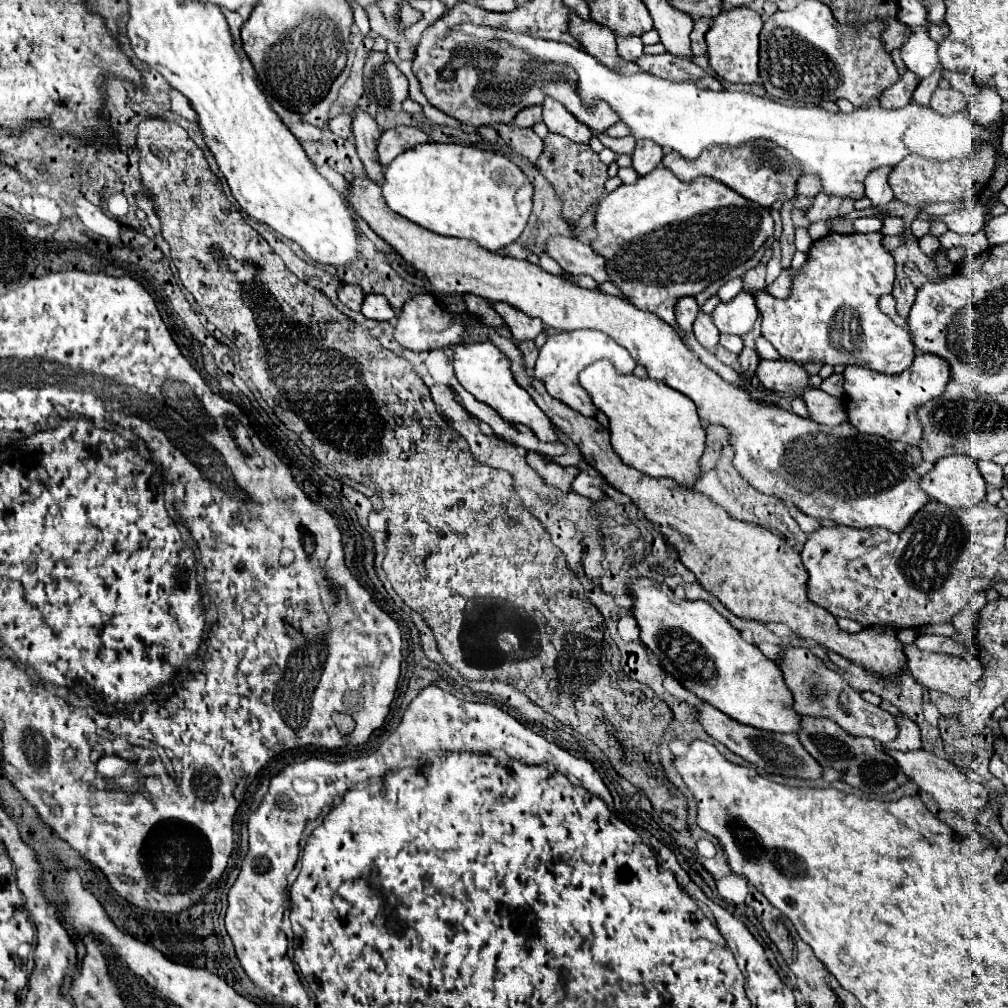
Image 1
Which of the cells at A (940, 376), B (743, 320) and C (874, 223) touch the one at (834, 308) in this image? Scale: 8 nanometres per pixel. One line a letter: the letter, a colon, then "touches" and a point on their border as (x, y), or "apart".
A: touches (882, 371)
B: touches (755, 304)
C: touches (867, 232)

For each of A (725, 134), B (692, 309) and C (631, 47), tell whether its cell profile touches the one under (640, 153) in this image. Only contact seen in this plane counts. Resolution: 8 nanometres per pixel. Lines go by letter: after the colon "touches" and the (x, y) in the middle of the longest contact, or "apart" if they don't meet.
A: touches (653, 142)
B: apart
C: apart

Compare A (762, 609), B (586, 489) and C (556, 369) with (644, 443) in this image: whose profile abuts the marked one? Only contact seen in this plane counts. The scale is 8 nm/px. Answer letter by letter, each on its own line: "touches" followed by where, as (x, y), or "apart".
A: touches (642, 471)
B: apart
C: touches (590, 365)

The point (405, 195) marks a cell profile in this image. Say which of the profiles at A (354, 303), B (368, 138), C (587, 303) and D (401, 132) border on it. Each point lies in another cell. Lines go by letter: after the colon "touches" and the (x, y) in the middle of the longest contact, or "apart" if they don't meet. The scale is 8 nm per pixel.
A: apart
B: touches (384, 176)
C: touches (431, 230)
D: touches (406, 151)

